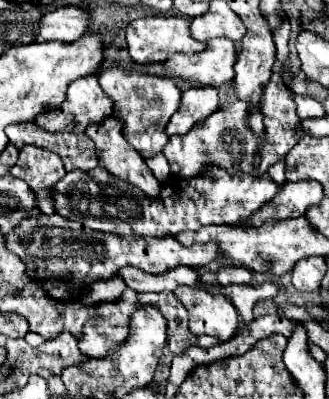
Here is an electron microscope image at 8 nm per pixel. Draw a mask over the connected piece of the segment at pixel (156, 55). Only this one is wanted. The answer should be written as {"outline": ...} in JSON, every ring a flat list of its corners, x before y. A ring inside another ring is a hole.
{"outline":[[144,17,136,19,126,27,126,41,128,41,128,53,132,61,138,65,146,63,162,63,166,61,172,53,194,53,202,51,206,45,200,41,194,41,188,31,190,23,188,19,182,17]]}

